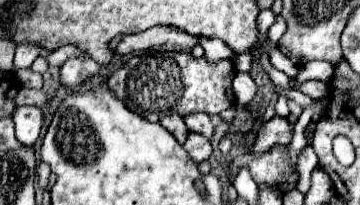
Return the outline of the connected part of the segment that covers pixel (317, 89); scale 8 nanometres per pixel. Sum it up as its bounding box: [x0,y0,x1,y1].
[297,80,327,99]

